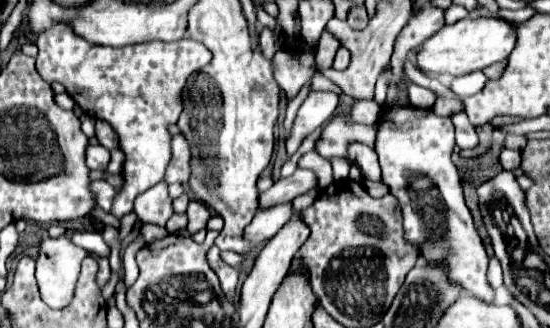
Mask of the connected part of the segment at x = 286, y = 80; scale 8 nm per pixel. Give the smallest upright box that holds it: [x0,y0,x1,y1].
[271,48,315,100]

